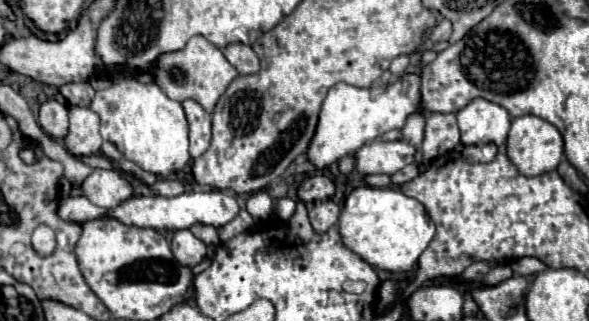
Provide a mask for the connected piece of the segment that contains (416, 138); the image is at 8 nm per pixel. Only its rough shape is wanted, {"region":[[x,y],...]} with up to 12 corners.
{"region":[[412,112],[402,128],[404,140],[422,146],[424,112]]}

